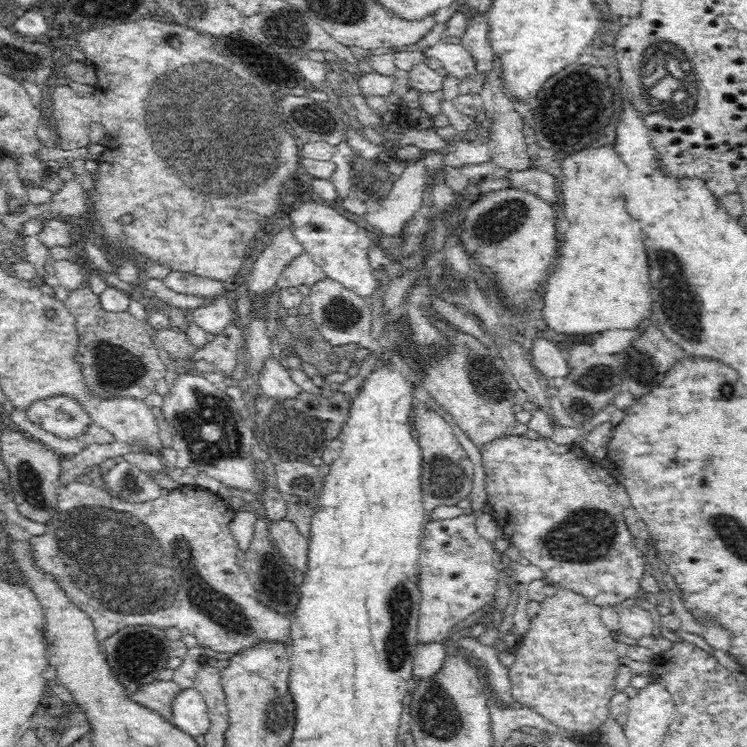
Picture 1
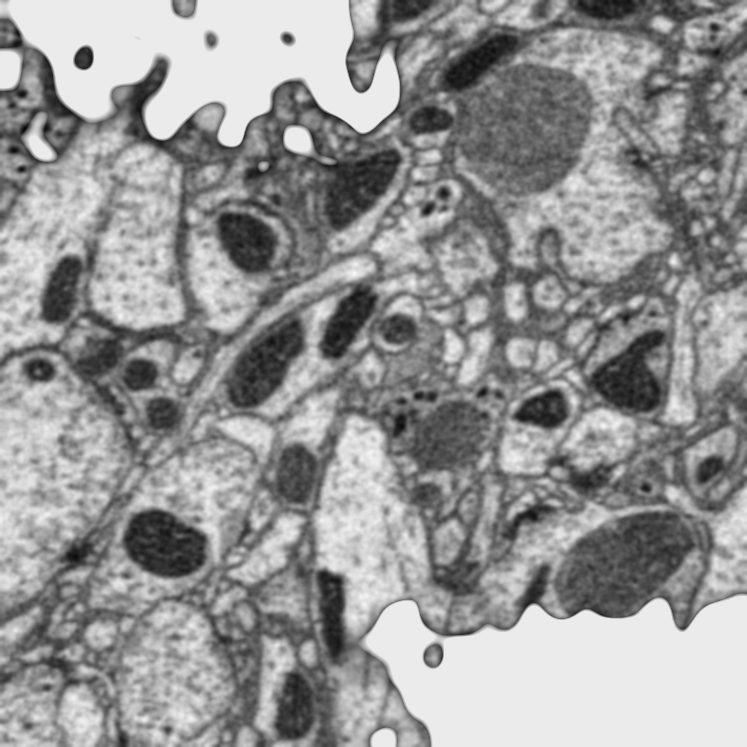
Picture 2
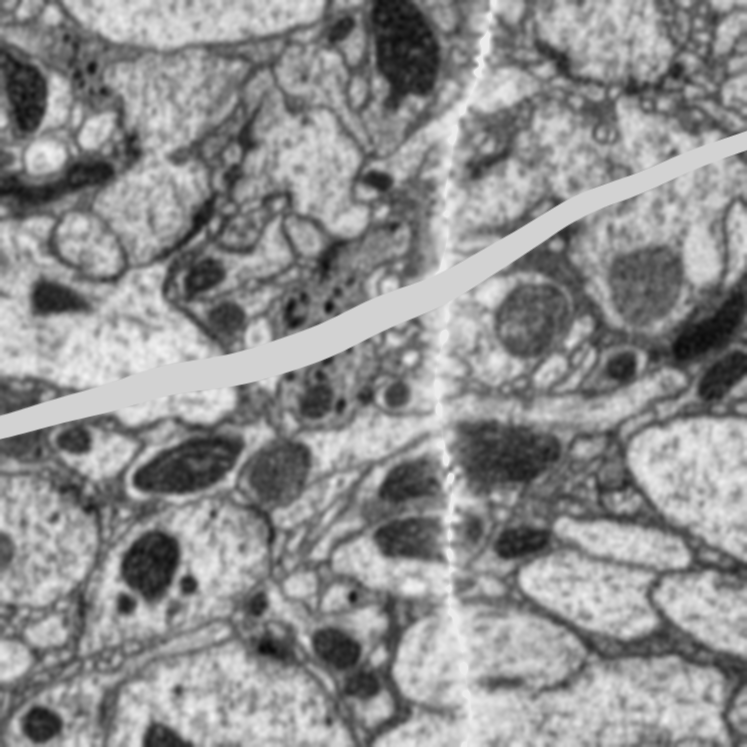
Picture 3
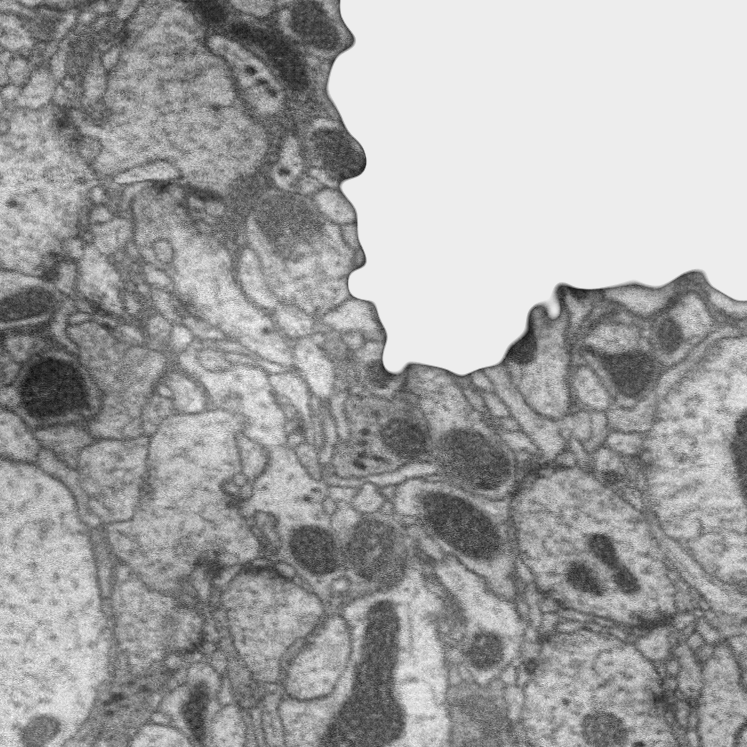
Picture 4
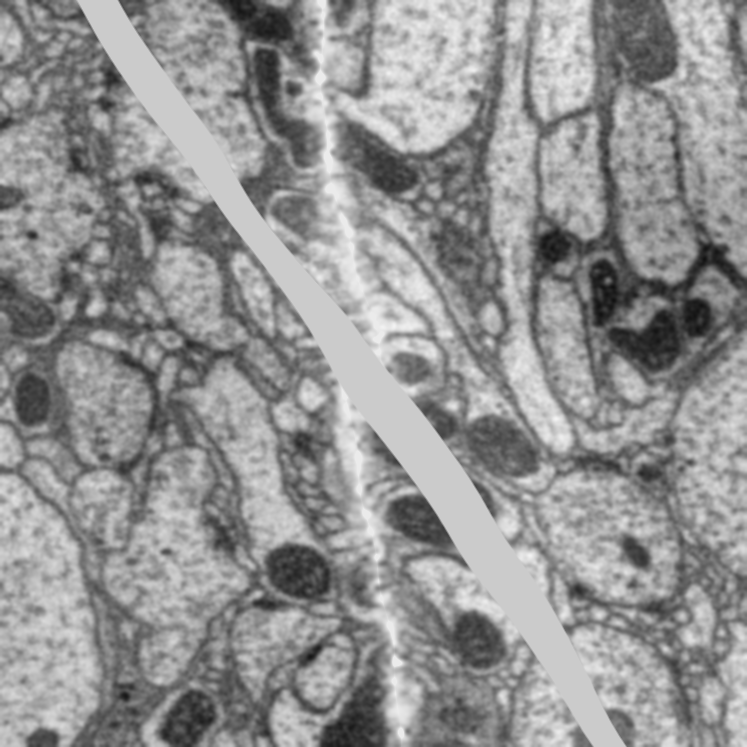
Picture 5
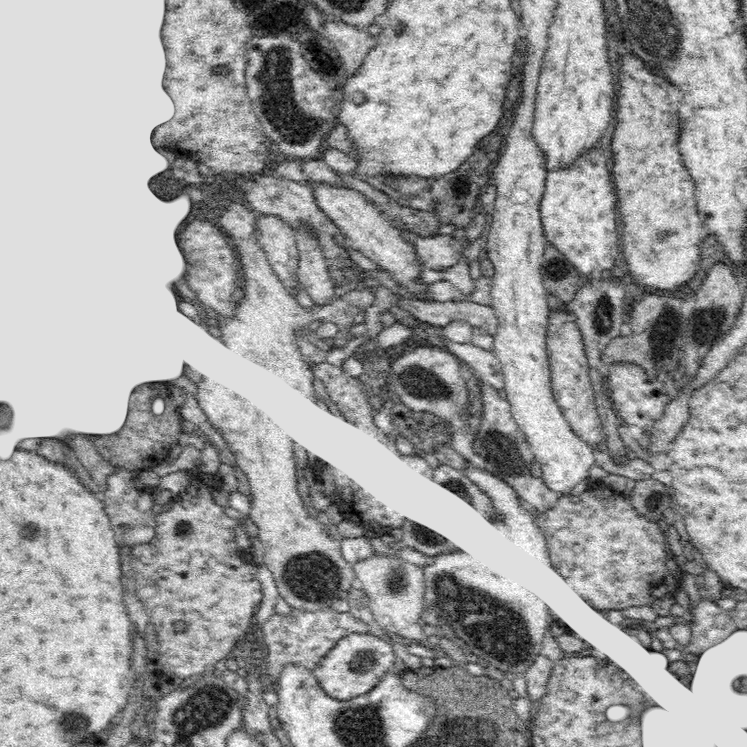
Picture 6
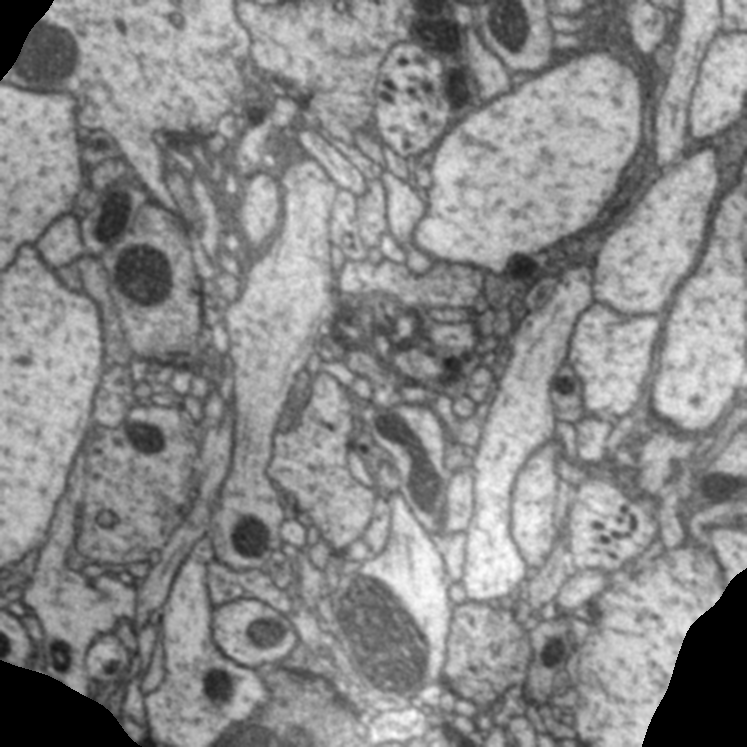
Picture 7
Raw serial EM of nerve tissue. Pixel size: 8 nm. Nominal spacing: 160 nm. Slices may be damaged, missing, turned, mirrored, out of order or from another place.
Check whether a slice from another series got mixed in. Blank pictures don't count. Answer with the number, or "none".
none

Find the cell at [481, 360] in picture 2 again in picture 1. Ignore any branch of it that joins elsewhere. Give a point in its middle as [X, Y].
[275, 383]

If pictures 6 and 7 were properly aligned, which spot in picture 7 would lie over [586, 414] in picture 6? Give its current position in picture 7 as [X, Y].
[532, 512]

